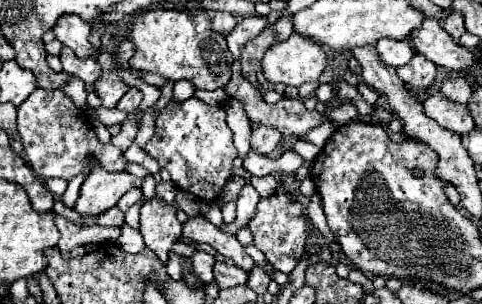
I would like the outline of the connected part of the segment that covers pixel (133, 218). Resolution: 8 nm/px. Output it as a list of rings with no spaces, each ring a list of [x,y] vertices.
[[[143,196],[141,197],[141,199],[132,207],[130,207],[130,209],[125,213],[125,223],[127,223],[128,225],[130,225],[131,227],[134,227],[134,229],[138,229],[140,227],[140,223],[139,223],[139,211],[140,211],[140,207],[144,204],[144,198]]]

